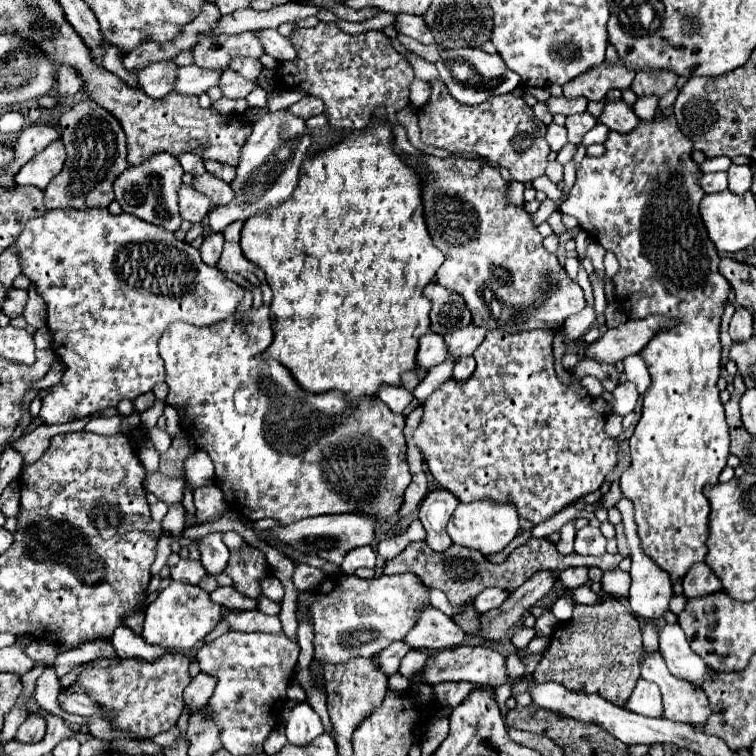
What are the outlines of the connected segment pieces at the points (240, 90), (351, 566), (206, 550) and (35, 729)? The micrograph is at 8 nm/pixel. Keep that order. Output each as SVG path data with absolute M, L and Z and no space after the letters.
M231 69L223 71L221 83L219 83L219 87L221 87L223 95L225 95L225 97L229 97L229 99L247 97L247 95L255 89L255 85L257 85L257 81L245 79L245 77L241 77L239 73L235 73L235 71L231 71Z
M363 545L363 547L355 547L351 549L343 563L341 563L341 571L343 573L353 573L359 567L375 567L377 565L377 555L373 551L371 545Z
M209 533L203 539L199 539L201 563L209 575L223 573L229 561L229 549L221 537L221 533Z
M29 715L15 735L15 739L21 743L37 743L43 737L45 737L45 719L39 715Z

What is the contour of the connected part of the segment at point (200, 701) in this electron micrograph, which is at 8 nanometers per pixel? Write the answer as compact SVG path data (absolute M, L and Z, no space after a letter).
M199 673L183 691L183 701L185 707L189 707L189 713L201 711L209 701L209 695L213 695L213 679Z

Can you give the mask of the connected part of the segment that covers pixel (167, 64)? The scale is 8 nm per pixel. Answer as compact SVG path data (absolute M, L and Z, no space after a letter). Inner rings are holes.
M159 61L151 63L149 67L137 71L139 87L151 99L163 99L167 93L173 91L173 83L177 79L177 65L173 61Z

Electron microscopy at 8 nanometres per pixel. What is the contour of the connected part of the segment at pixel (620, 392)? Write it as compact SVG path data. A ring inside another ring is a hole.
M627 381L627 383L621 383L621 385L613 391L613 395L615 395L613 413L615 413L615 415L623 415L623 417L635 409L637 399L639 399L637 387L635 387L633 383L629 383L629 381Z

